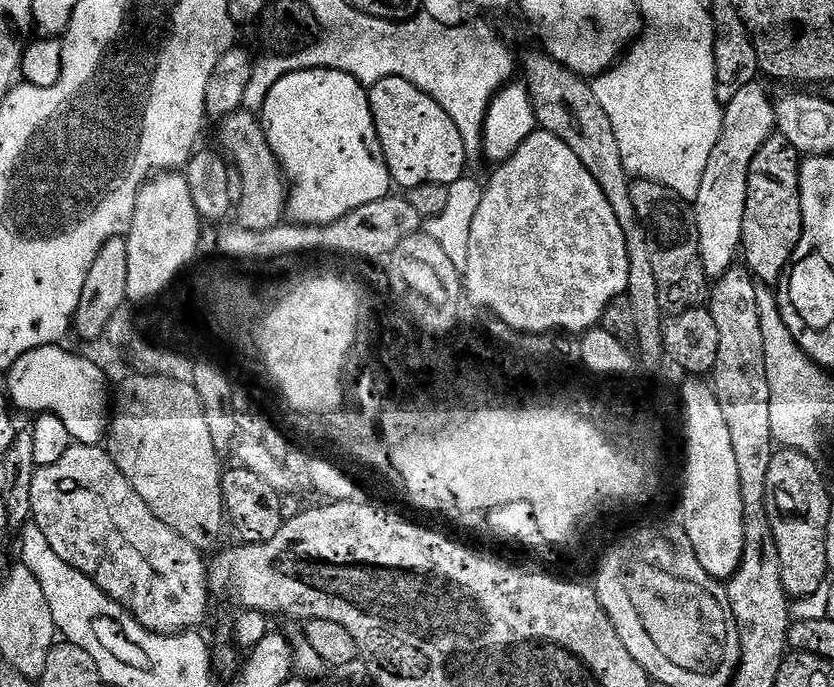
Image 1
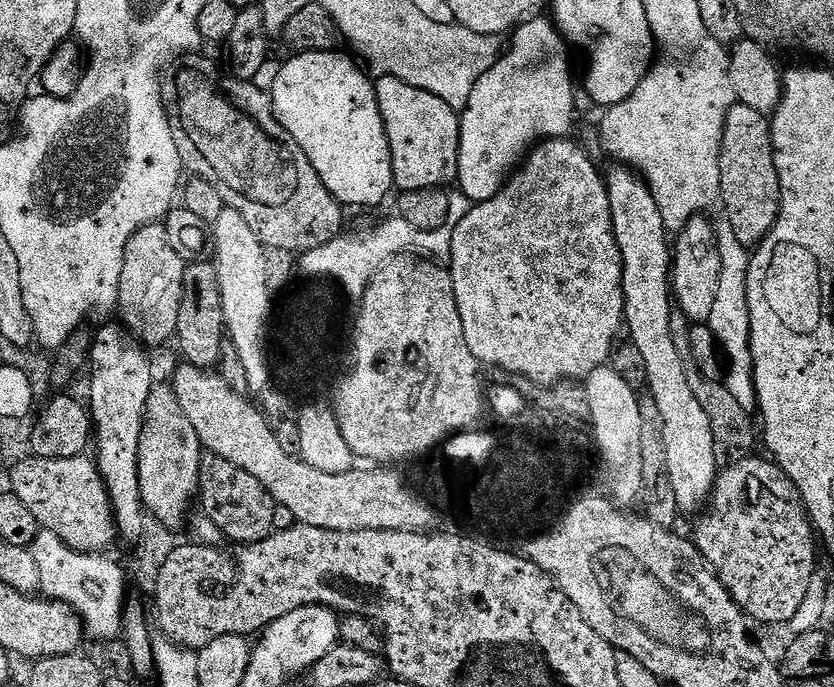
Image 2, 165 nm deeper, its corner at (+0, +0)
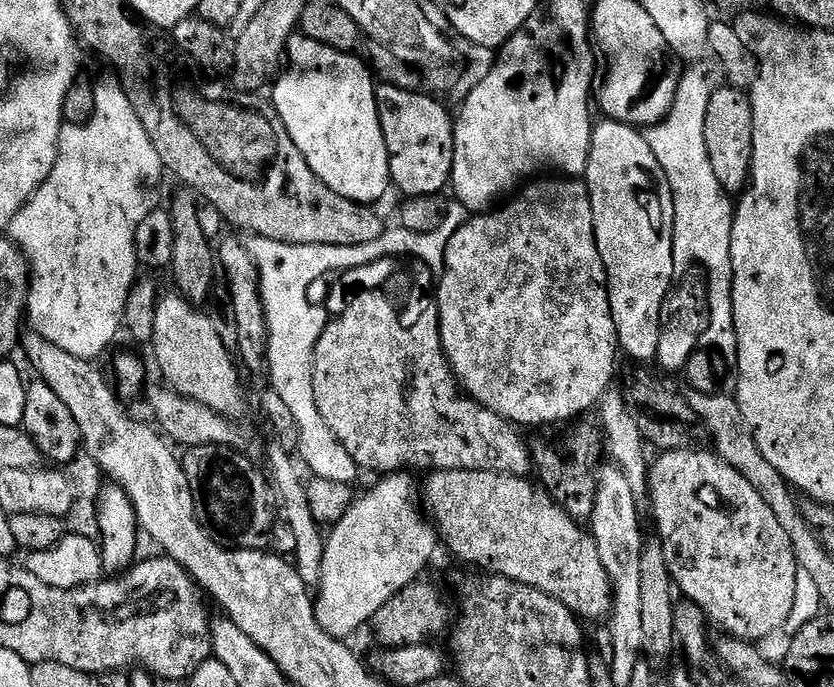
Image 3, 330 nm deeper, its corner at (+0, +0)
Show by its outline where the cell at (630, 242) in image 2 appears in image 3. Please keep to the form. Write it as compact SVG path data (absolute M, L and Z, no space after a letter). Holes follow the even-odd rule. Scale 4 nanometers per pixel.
M604 118L601 121L592 130L586 183L594 210L598 254L602 254L602 266L608 275L608 297L614 318L616 342L623 355L625 352L630 359L636 360L632 362L652 362L658 354L662 306L678 276L676 255L672 249L674 198L666 174L662 166L658 166L658 158L654 158L650 150L647 135L633 125L620 124L617 120Z

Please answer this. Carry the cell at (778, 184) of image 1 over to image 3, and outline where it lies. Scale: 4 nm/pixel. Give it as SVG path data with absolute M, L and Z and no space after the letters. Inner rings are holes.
M722 86L714 98L710 98L710 106L706 106L706 154L710 154L710 166L714 166L714 175L725 192L740 194L748 187L753 150L754 114L751 95L742 88Z

